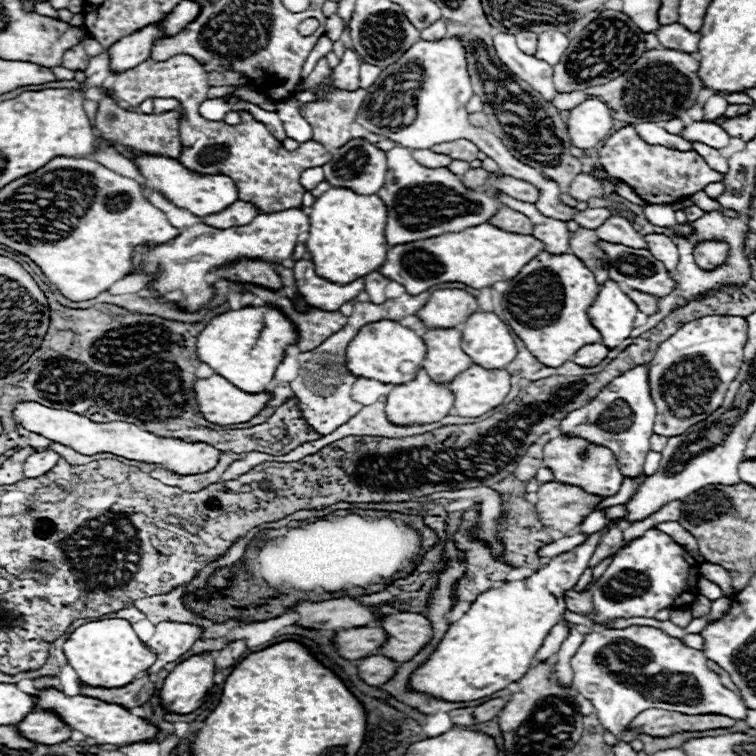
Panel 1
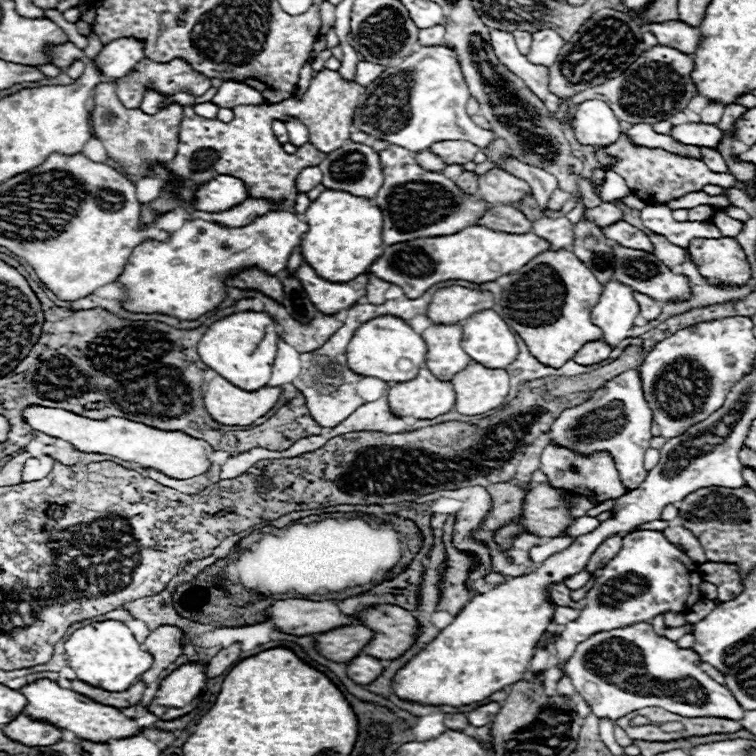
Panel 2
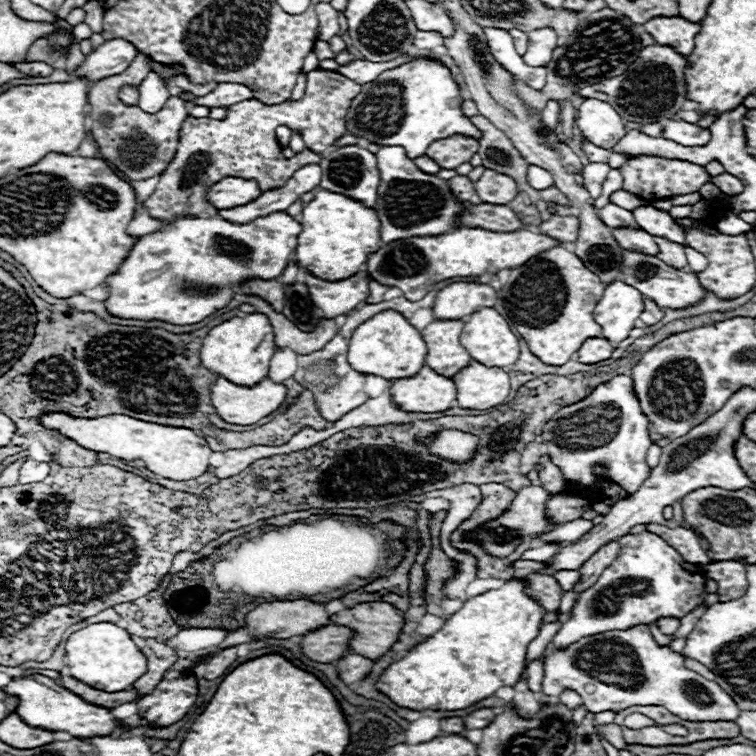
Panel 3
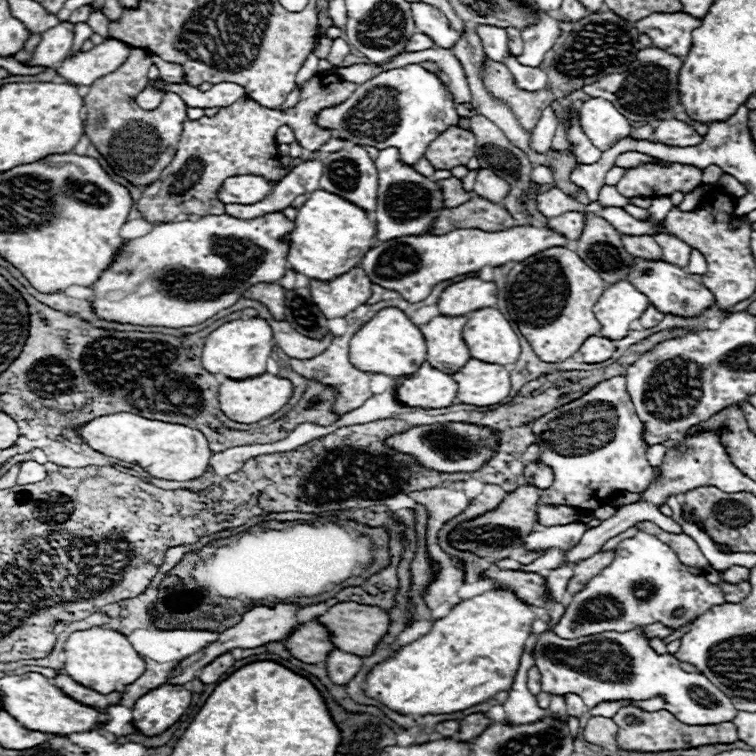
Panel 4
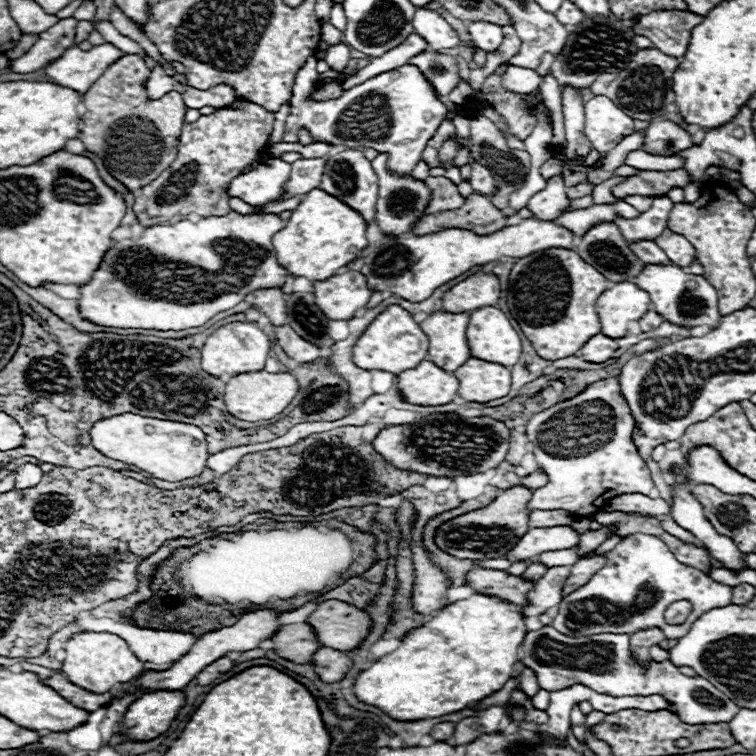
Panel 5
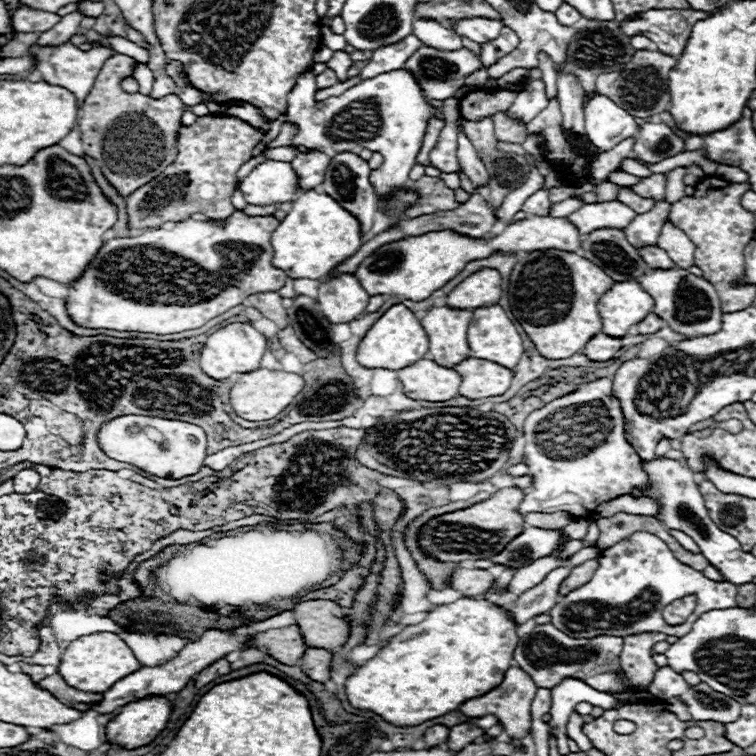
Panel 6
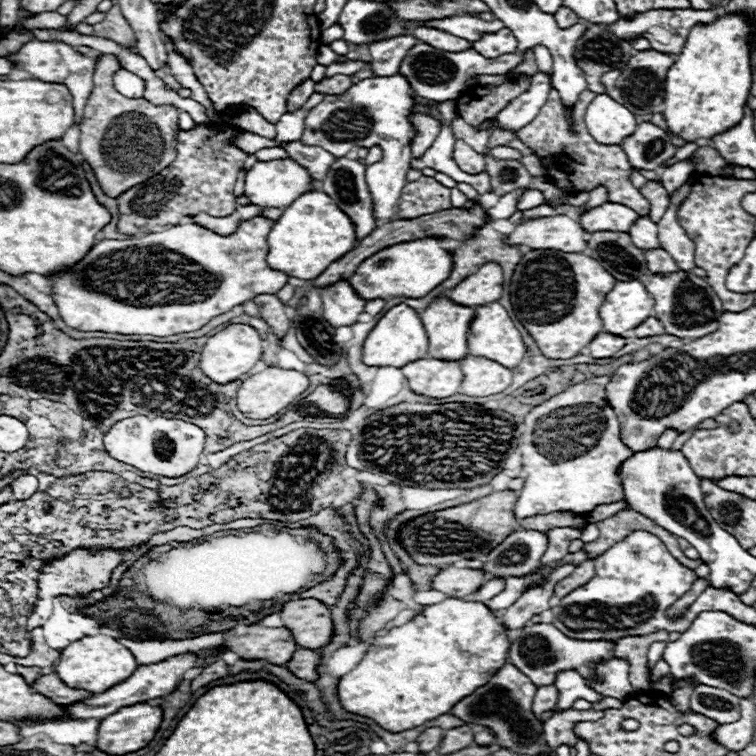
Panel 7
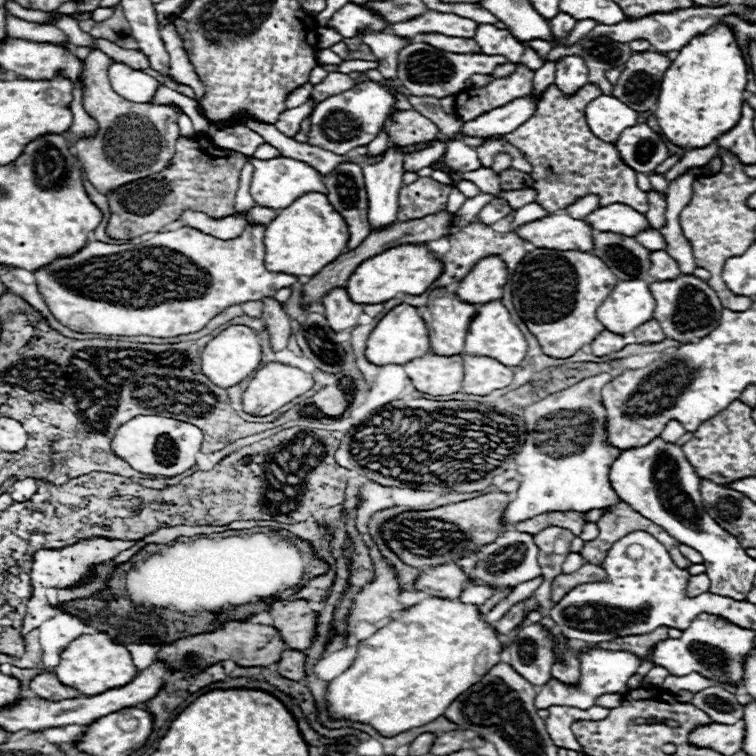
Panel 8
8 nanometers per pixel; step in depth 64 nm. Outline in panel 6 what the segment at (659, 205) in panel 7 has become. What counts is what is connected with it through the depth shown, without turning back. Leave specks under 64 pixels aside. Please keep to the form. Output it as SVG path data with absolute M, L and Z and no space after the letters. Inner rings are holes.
M652 174L652 176L640 178L640 182L630 186L630 190L640 196L652 196L654 200L662 200L666 192L666 174Z

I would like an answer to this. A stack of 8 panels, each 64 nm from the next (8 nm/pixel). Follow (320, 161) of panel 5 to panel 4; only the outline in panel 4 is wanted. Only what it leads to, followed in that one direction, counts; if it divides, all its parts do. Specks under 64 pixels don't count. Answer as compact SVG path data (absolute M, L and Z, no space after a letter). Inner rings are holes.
M310 160L298 164L276 188L270 192L264 200L256 204L228 204L226 214L234 216L238 220L252 220L270 212L280 212L288 208L296 196L300 194L312 194L318 190L318 182L322 178L322 162Z

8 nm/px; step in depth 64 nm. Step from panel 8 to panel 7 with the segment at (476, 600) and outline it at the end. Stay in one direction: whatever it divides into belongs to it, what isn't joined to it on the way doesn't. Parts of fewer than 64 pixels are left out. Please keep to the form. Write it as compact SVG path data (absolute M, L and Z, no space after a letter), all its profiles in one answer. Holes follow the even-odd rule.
M490 578L472 598L474 598L474 600L480 600L480 602L486 602L486 600L490 600L492 596L500 594L500 592L504 590L504 586L506 586L506 578Z

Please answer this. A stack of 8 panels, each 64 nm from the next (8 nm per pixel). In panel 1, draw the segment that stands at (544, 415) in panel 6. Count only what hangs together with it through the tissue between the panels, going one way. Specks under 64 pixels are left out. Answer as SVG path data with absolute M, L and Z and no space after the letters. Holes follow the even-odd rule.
M640 364L626 374L612 380L590 404L570 412L564 422L560 424L560 432L564 434L578 434L594 444L604 444L612 448L620 472L624 476L636 476L642 472L646 454L650 452L650 436L654 434L654 420L656 420L656 404L650 396L650 382L648 382L648 366Z

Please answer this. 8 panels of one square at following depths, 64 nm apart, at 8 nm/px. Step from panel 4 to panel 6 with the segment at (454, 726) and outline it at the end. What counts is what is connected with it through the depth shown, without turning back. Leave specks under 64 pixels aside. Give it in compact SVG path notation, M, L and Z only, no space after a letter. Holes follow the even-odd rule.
M438 724L438 726L432 726L432 728L428 728L428 730L426 730L426 734L424 734L424 738L426 738L426 744L428 744L428 748L444 744L444 742L448 740L448 734L450 734L450 728L448 728L448 726L442 726L442 724Z

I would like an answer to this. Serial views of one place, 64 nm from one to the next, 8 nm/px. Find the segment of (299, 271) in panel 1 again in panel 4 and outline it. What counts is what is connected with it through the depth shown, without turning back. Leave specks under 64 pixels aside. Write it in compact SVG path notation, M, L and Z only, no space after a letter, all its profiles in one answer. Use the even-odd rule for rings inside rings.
M354 268L336 280L310 280L310 294L316 306L330 318L344 318L348 312L366 304L370 298L372 282L362 268Z

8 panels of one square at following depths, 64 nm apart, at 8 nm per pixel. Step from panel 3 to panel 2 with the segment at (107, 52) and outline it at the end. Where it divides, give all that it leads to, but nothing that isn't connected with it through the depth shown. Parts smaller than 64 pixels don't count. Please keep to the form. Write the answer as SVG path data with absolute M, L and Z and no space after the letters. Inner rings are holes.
M120 38L112 44L106 44L102 52L94 58L104 72L104 76L110 78L122 78L128 74L144 56L144 42L136 38Z

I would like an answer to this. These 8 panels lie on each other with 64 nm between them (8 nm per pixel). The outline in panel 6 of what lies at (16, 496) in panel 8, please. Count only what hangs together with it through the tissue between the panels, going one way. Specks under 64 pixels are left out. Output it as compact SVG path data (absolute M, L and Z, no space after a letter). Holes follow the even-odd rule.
M24 468L14 476L14 492L20 492L20 494L32 492L36 490L38 482L40 482L40 474L32 468Z

